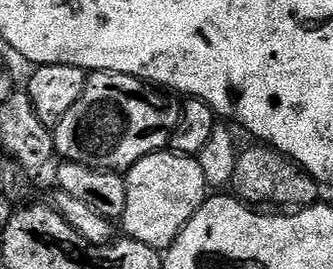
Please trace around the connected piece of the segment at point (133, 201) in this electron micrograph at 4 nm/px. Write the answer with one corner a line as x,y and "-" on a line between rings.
171,149
142,157
142,161
127,171
124,184
126,209
122,220
123,234
157,249
171,247
180,230
210,195
198,159
190,155
178,155

